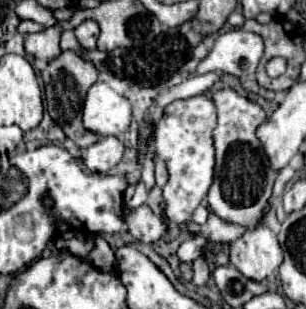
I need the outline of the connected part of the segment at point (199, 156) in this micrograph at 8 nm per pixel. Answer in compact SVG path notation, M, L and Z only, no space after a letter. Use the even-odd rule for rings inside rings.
M205 94L175 100L165 108L163 118L155 130L155 154L167 164L169 182L163 186L163 196L167 202L165 216L171 222L183 224L191 220L193 210L207 196L215 172L215 146L213 128L217 126L217 110L211 98Z

